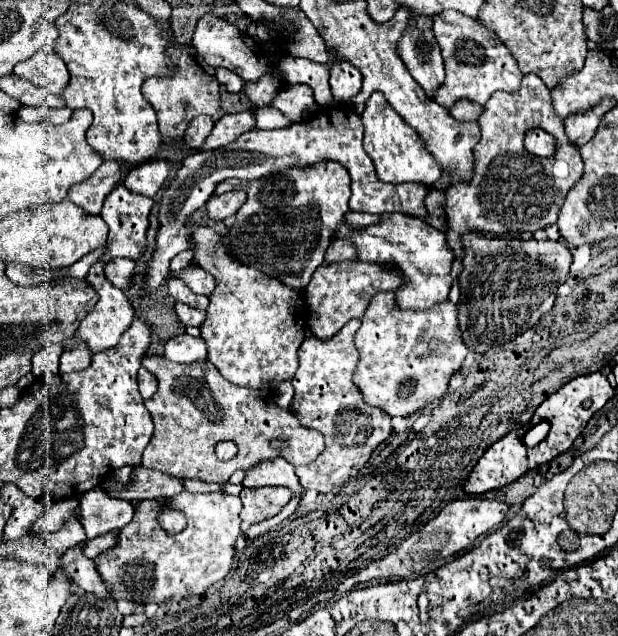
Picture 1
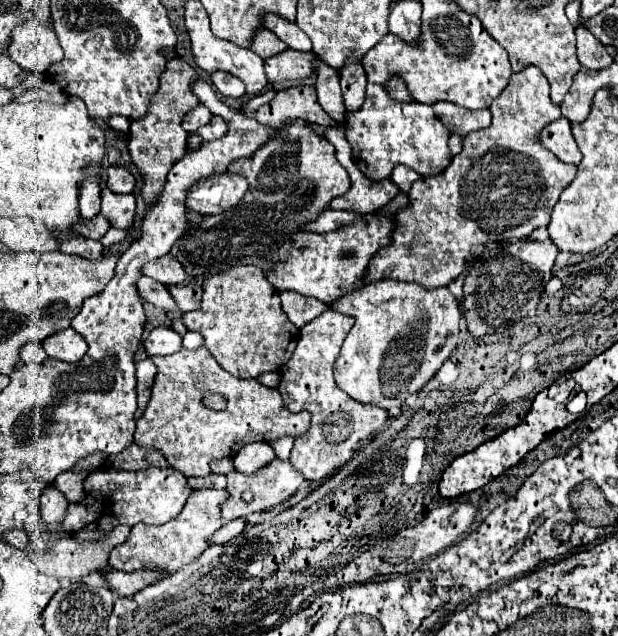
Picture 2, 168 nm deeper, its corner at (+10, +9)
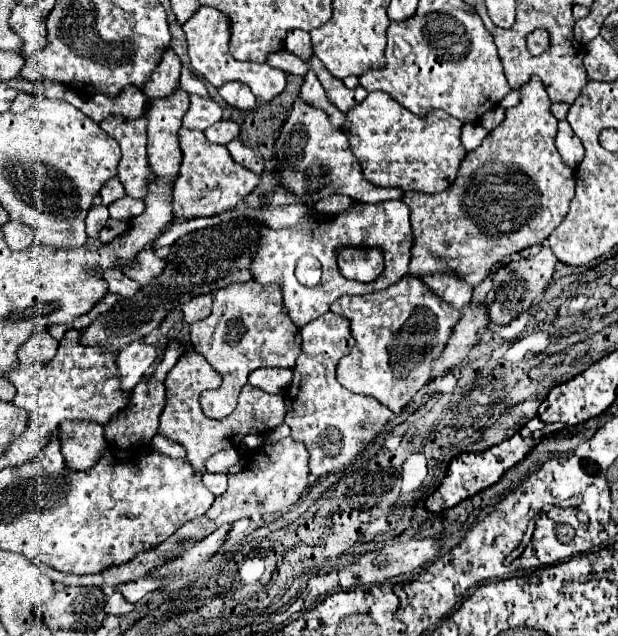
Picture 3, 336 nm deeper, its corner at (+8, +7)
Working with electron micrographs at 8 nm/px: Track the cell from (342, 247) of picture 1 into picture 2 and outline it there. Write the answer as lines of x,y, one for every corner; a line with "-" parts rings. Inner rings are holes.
369,214
365,220
339,228
335,232
327,234
301,232
295,238
295,246
291,250
289,260
285,264
277,264
273,270
265,274
279,292
297,290
303,296
313,296
329,304
339,296
363,286
361,276
365,274
365,266
381,246
391,242
391,230
393,230
393,220

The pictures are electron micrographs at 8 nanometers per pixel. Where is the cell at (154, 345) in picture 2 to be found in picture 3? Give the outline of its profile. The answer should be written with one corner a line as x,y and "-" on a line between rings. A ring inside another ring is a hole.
135,342
135,344
129,344
127,348
123,348
115,360
117,368
119,368
119,378
121,378
121,390
133,392
135,386
149,372
151,364
155,364
155,360
157,360
155,346

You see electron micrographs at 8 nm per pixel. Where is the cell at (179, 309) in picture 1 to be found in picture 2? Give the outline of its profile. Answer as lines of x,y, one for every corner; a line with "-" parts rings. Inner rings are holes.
143,276
141,282
137,282
137,286
141,290
141,300
151,302
153,306
157,306
157,308
161,308
165,312
177,310
177,302
173,302
173,296
169,294
169,288
165,284

